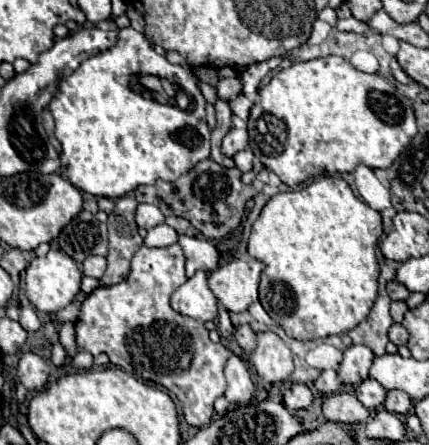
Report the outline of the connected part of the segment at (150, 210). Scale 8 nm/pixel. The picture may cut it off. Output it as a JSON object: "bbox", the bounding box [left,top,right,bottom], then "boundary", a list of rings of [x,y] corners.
{"bbox":[136,203,164,229],"boundary":[[[142,203],[138,205],[136,209],[136,223],[144,229],[152,229],[160,223],[164,223],[164,215],[162,211],[156,207],[156,205],[148,205],[148,203]]]}

